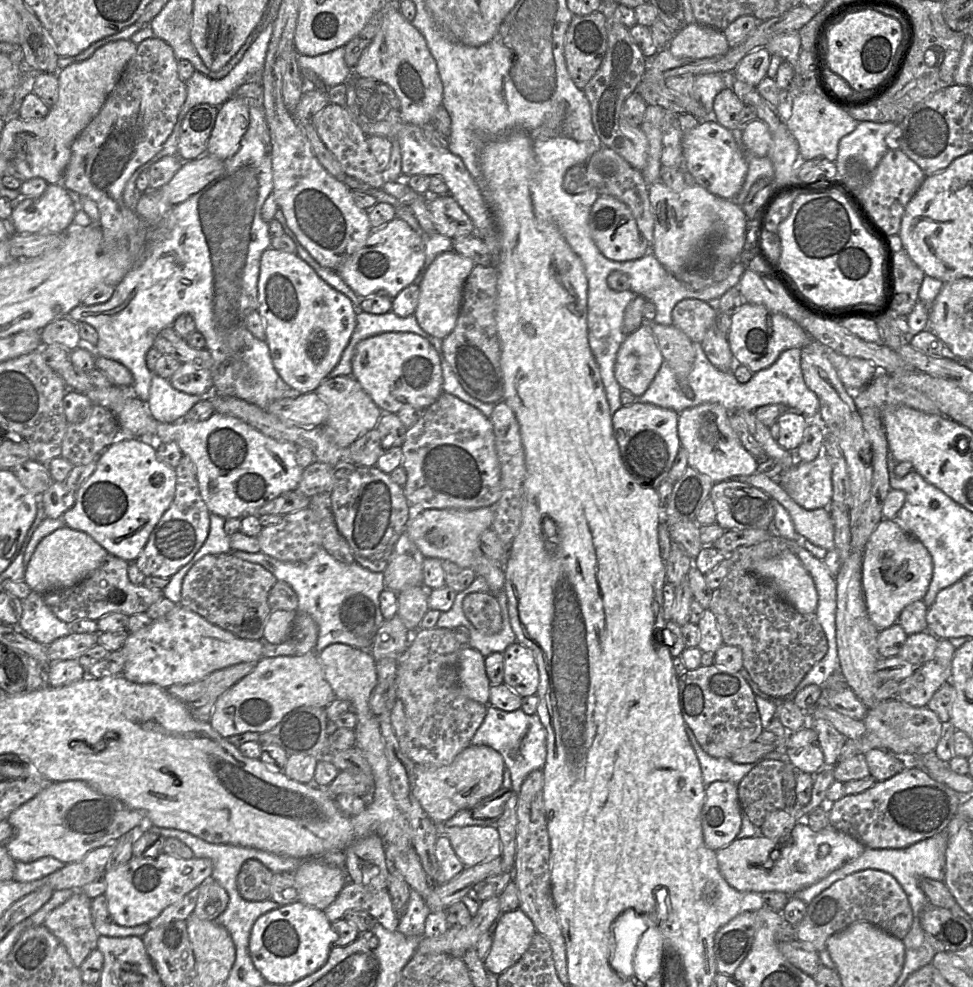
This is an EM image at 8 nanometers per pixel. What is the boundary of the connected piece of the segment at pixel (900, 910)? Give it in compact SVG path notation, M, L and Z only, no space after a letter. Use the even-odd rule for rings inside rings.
M865 869L834 882L807 905L803 919L796 925L797 939L810 942L821 952L826 950L826 941L831 935L856 921L871 922L901 940L908 934L913 912L906 893L891 874Z

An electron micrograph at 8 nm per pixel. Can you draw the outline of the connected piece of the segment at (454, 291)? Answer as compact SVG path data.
M451 250L439 254L425 270L419 284L420 295L414 316L427 334L443 339L454 329L461 308L464 283L475 265L472 259Z

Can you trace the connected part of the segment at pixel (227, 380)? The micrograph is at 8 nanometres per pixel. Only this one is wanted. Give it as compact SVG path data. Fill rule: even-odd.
M261 99L257 102L252 102L249 105L249 125L246 133L243 135L237 152L228 160L225 160L225 168L223 172L197 193L190 196L182 203L176 204L162 215L162 220L156 225L146 226L146 244L143 247L143 257L138 260L137 264L126 274L126 276L115 286L112 297L105 303L93 306L79 305L72 309L69 314L64 317L73 322L85 322L92 326L98 334L98 342L93 348L96 356L105 357L115 360L125 367L127 367L133 375L132 389L135 395L147 405L147 409L152 417L160 423L174 423L181 421L188 411L200 400L206 396L191 395L176 390L168 379L162 378L158 375L153 375L146 364L146 354L153 348L154 340L159 332L167 327L171 327L175 319L181 314L189 314L194 320L196 331L201 333L206 341L206 349L211 353L213 366L212 366L212 380L213 380L213 393L223 396L236 397L245 400L249 403L255 404L261 409L266 407L274 400L296 396L297 393L293 388L286 384L276 372L269 346L266 341L255 338L249 330L245 327L244 320L246 316L252 311L258 311L258 278L260 272L260 260L263 252L270 248L271 236L269 234L269 222L266 222L261 217L262 206L267 197L273 190L272 178L272 165L271 165L271 138L267 125L265 111L261 104Z

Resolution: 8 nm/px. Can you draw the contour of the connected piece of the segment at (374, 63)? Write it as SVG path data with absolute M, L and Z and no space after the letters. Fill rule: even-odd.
M391 10L369 46L362 53L352 73L370 77L390 86L400 101L399 117L402 121L418 126L431 122L443 100L443 84L437 63L431 55L424 37L402 13Z

